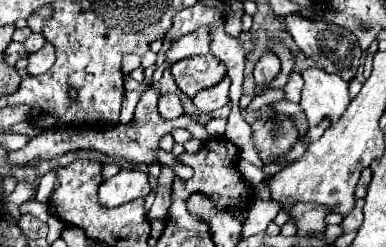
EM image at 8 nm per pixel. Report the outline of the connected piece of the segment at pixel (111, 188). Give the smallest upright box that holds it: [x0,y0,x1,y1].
[99,170,151,208]

